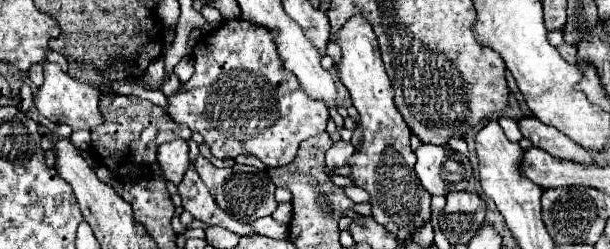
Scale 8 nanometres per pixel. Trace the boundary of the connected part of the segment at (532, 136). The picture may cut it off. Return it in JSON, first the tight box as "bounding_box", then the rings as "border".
{"bounding_box":[518,115,592,165],"border":[[[526,115],[520,117],[518,129],[522,131],[522,135],[526,139],[530,139],[536,147],[544,149],[552,157],[570,159],[570,161],[576,161],[576,163],[582,163],[582,165],[592,165],[590,155],[582,147],[578,147],[574,141],[570,141],[562,131],[544,125],[536,117],[526,117]]]}

